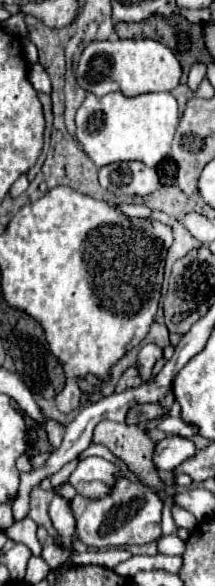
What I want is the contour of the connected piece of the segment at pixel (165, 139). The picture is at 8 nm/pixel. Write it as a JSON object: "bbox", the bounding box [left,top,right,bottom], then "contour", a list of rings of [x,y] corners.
{"bbox":[76,92,178,166],"contour":[[[90,92],[76,112],[76,138],[96,166],[130,160],[156,166],[170,154],[178,120],[178,102],[170,92],[138,94],[132,98],[122,92],[110,92],[106,96]]]}

